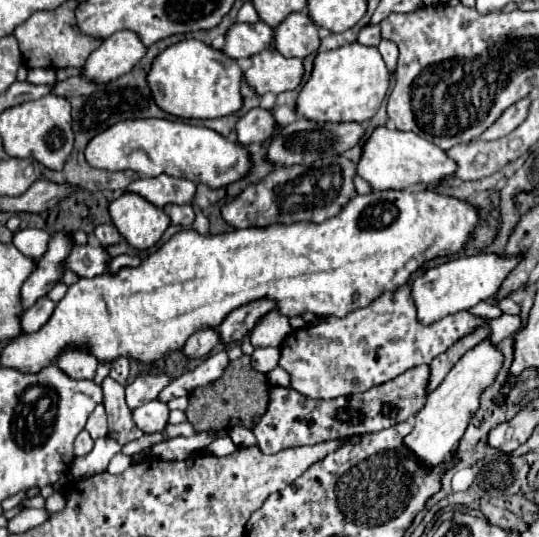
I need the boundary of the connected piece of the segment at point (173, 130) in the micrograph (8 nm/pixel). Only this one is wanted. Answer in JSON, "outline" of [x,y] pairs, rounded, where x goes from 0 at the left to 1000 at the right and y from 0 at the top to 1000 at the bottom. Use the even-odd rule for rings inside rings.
{"outline":[[[315,222],[223,225],[167,263],[160,274],[160,300],[197,318],[245,315],[263,330],[293,330],[301,322],[315,330],[338,330],[360,341],[378,341],[390,352],[438,341],[468,315],[464,285],[445,266],[423,263],[386,236]]]}

